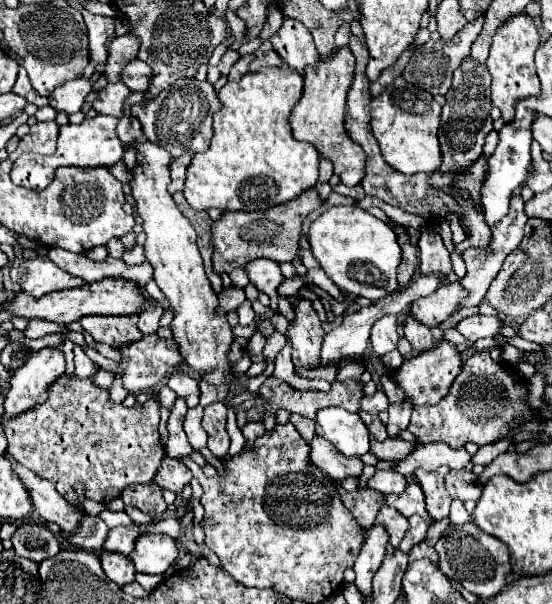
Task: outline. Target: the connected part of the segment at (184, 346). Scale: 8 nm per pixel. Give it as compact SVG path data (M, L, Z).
M129 143L127 147L135 147L137 155L143 155L143 161L137 163L133 169L131 169L131 195L135 197L137 201L137 213L141 215L143 219L143 231L147 235L147 241L145 241L145 257L147 261L151 263L153 267L153 279L157 281L159 289L163 291L163 295L169 299L171 303L171 309L175 313L175 319L171 323L171 331L173 331L173 339L177 341L179 345L179 351L183 355L183 359L189 363L191 369L199 369L199 375L209 381L211 385L219 385L219 383L227 383L231 385L233 379L229 379L229 369L231 369L231 363L227 361L227 353L229 353L229 347L233 343L233 331L227 323L227 315L219 315L215 313L215 307L217 307L217 295L213 293L211 289L211 283L205 275L205 269L203 269L203 259L201 259L201 253L195 245L195 229L193 225L189 223L189 219L177 209L173 197L169 195L167 191L167 185L169 185L169 165L171 165L171 155L169 151L165 151L163 147L155 145L155 143Z

